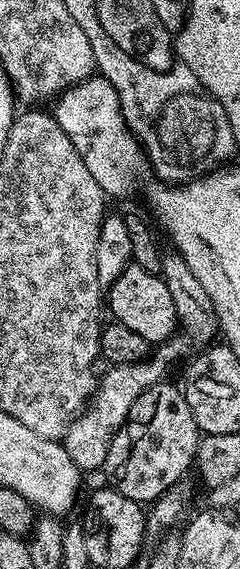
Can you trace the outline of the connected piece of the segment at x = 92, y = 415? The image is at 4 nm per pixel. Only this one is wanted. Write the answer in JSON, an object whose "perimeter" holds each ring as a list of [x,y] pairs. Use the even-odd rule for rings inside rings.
{"perimeter":[[[171,337],[160,343],[148,355],[147,360],[118,366],[110,365],[109,371],[105,375],[103,373],[100,375],[99,385],[94,389],[92,398],[89,399],[85,409],[73,419],[63,439],[67,456],[75,460],[75,464],[81,471],[100,471],[104,467],[107,452],[111,448],[111,440],[117,435],[118,428],[130,421],[132,414],[129,413],[135,410],[139,396],[143,396],[147,388],[151,388],[166,377],[165,369],[168,366],[175,365],[181,357],[184,359],[190,353],[188,345],[190,346],[190,343],[184,337]]]}

